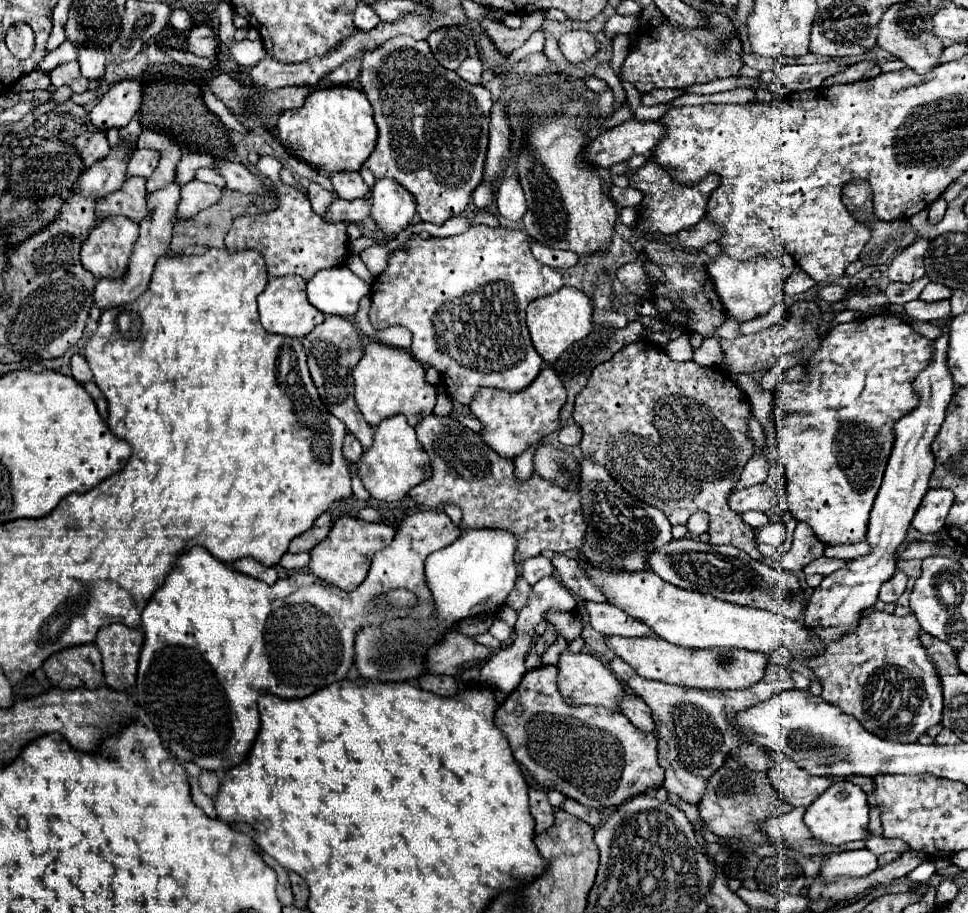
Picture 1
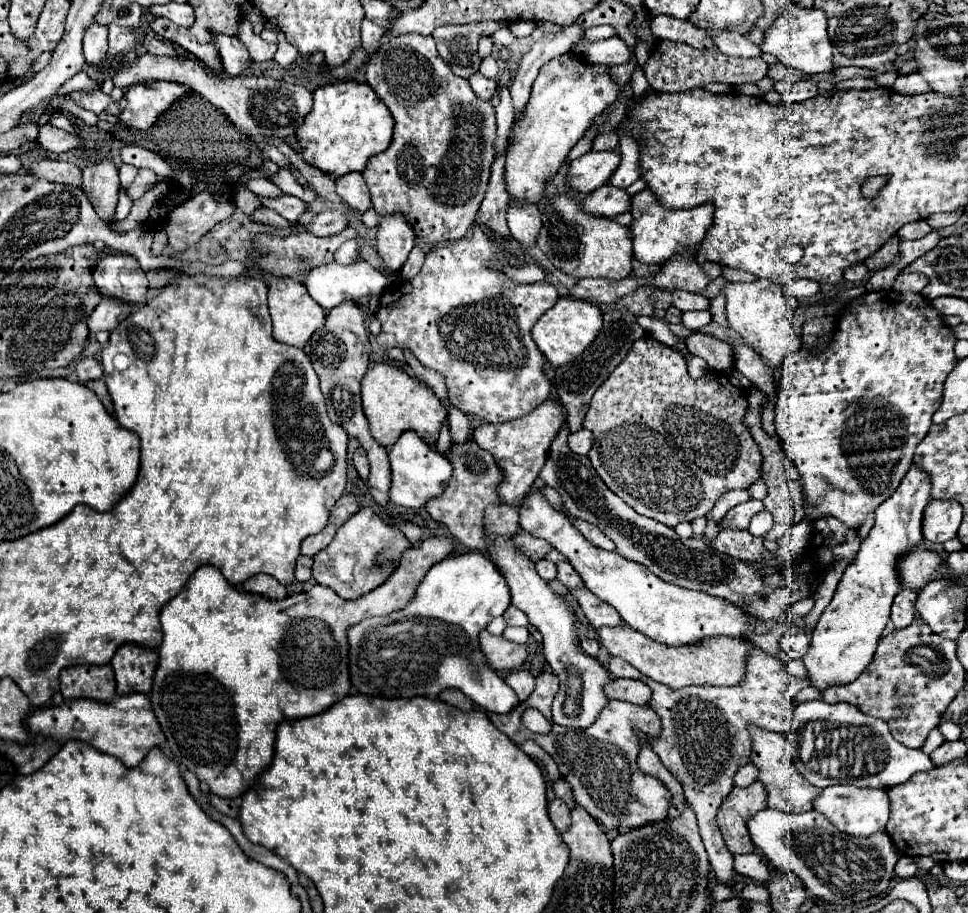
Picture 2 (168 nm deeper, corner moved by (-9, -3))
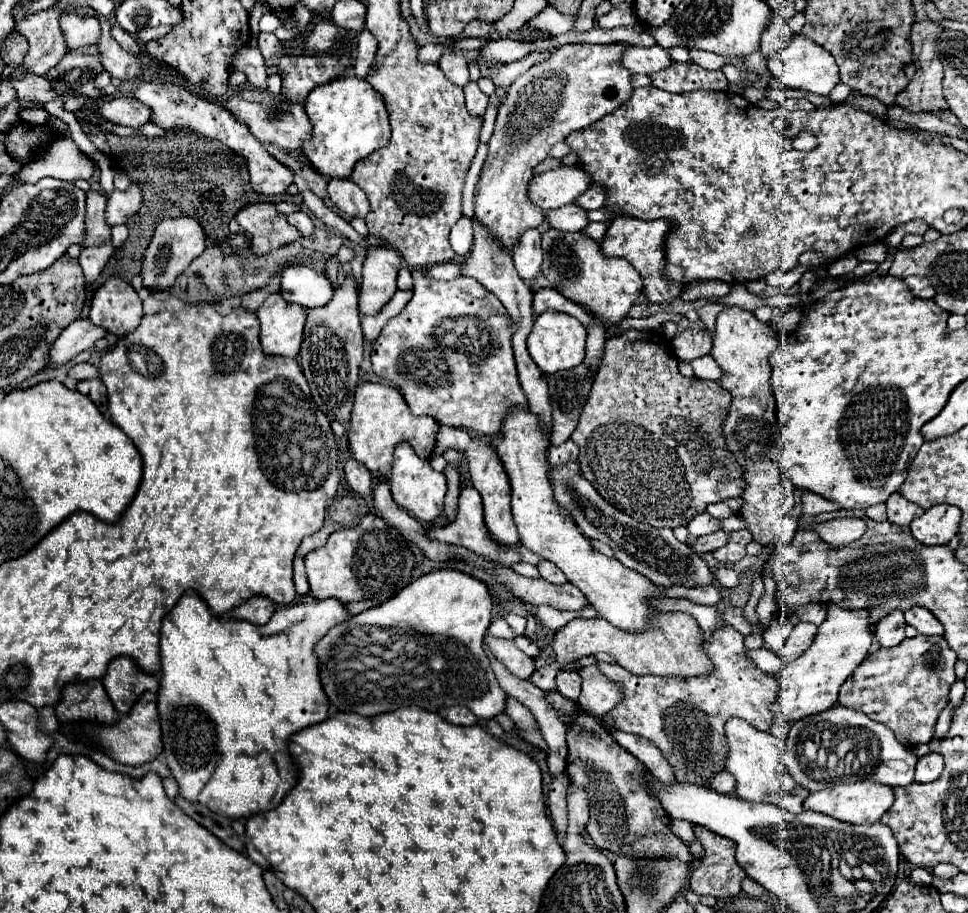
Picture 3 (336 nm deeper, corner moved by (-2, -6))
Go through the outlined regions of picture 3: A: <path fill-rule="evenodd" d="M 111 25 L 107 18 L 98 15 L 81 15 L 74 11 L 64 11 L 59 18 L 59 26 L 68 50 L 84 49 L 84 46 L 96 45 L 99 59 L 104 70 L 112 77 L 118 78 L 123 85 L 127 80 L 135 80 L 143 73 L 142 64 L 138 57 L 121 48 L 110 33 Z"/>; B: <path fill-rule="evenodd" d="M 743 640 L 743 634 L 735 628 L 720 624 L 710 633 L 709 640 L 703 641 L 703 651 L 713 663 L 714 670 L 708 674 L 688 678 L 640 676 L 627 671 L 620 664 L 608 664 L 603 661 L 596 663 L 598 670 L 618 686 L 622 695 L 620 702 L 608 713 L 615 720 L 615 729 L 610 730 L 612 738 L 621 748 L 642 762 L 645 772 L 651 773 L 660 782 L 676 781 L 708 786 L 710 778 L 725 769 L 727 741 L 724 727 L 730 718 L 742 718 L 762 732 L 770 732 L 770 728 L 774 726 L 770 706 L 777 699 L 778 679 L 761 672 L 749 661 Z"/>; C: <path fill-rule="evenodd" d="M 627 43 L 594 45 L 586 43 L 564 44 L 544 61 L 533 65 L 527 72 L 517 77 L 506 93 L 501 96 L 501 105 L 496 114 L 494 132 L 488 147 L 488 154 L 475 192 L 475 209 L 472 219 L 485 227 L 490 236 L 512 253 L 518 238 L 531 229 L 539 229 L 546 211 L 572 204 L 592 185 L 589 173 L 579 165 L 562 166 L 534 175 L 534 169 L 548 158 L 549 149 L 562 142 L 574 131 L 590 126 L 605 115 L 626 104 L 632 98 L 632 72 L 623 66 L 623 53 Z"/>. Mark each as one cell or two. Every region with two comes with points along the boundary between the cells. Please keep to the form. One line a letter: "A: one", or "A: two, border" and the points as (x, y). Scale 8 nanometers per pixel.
A: two, border (96, 15), (95, 17), (100, 27), (100, 34), (96, 44)
B: two, border (615, 729), (629, 731), (650, 739), (672, 767), (675, 780)
C: two, border (534, 175), (528, 183), (527, 194), (533, 203), (545, 211)

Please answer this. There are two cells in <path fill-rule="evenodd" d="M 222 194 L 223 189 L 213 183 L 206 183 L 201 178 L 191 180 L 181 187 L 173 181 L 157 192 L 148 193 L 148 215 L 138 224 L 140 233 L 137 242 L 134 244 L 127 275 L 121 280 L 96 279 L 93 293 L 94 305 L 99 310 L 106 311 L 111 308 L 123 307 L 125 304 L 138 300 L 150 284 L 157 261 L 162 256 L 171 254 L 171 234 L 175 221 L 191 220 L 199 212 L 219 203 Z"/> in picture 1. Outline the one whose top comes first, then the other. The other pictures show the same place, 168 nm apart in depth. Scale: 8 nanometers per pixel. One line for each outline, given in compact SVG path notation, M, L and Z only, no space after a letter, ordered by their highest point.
M196 178L180 187L180 199L176 208L176 220L185 222L198 215L199 212L219 203L223 189L213 183L206 183Z
M174 181L157 192L148 193L148 215L141 223L139 237L134 244L130 257L127 275L121 280L96 279L93 293L94 305L99 310L106 311L111 308L123 307L145 293L152 278L152 272L162 256L171 254L171 234L176 221L176 208L180 199L180 186Z

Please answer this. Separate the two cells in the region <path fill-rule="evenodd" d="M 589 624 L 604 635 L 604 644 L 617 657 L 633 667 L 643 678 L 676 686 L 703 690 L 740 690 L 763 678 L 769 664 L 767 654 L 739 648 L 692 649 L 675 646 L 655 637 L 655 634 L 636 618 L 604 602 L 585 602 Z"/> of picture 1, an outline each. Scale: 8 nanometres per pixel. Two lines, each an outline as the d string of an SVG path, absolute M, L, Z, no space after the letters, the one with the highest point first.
M585 602L589 613L589 624L593 630L604 636L655 637L655 634L636 618L628 616L623 610L604 602Z
M604 636L604 644L643 678L703 690L740 690L763 678L767 654L739 648L692 649L658 637Z

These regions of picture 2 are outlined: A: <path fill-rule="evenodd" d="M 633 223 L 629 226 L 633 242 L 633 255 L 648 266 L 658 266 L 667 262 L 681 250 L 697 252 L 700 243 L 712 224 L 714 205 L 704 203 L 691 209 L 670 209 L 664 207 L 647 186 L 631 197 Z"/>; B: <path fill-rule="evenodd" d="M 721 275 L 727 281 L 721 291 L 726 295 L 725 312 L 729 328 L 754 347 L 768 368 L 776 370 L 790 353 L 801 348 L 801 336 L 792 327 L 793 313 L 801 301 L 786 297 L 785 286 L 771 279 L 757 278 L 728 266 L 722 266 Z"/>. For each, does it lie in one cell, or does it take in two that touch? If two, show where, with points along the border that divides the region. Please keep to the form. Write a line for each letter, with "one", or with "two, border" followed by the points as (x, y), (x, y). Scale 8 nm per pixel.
A: one
B: two, border (757, 278), (750, 281), (727, 282)

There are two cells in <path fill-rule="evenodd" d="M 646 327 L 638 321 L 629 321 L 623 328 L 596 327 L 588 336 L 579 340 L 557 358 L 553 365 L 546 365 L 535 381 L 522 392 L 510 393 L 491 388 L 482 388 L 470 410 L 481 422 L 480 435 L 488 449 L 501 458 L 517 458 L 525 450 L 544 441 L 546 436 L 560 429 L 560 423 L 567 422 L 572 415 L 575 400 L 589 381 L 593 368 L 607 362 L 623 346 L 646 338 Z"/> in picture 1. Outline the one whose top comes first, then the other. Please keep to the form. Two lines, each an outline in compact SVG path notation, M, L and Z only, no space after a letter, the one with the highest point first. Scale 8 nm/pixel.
M636 320L629 321L629 324L623 328L596 327L588 336L573 343L568 350L564 350L563 354L552 365L556 376L563 382L567 396L566 403L563 405L563 409L560 410L560 421L562 423L567 422L572 417L575 400L581 390L587 385L589 375L593 372L593 368L602 362L611 360L613 355L619 352L623 346L646 338L645 329L646 327Z
M546 365L539 372L535 381L522 392L510 393L491 388L482 388L474 401L470 402L470 410L481 422L480 435L488 449L501 458L517 458L525 450L544 441L546 436L560 429L560 410L567 400L565 387L556 376L552 365Z

